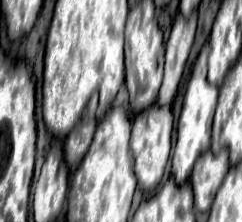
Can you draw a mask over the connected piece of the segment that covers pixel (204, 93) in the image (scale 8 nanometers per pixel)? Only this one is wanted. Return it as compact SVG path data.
M204 43L204 47L200 49L194 61L192 75L190 75L186 95L184 95L184 103L182 103L182 113L178 121L178 139L176 139L176 147L172 155L172 177L176 179L176 183L188 181L194 161L198 159L200 153L204 153L210 147L210 129L212 129L212 115L216 109L216 99L218 99L218 87L208 83L206 71L208 71L208 43Z

